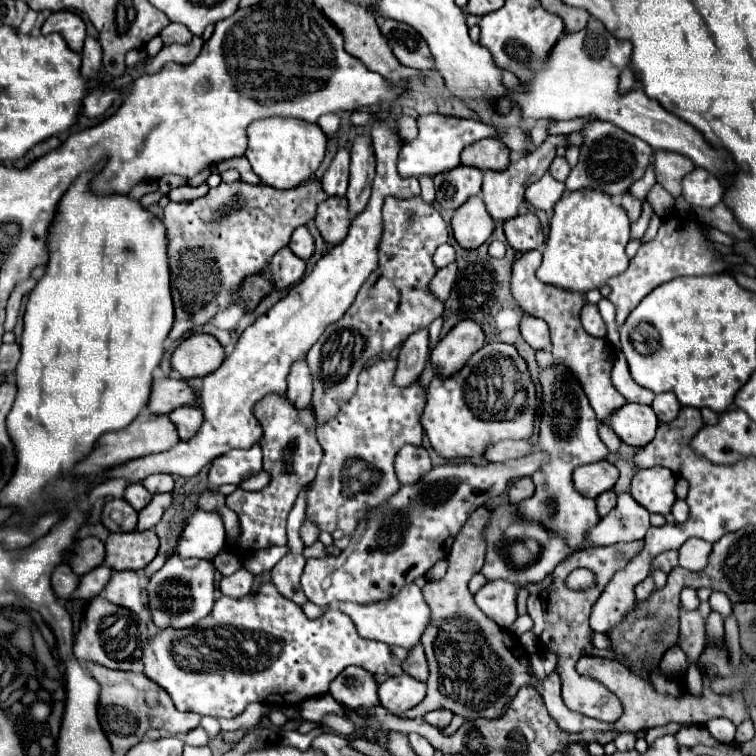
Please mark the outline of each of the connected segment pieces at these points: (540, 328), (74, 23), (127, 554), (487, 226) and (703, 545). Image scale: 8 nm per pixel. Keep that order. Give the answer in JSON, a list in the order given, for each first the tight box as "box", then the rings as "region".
[{"box":[520,315,550,349],"region":[[[524,315],[522,321],[520,321],[520,333],[532,349],[548,349],[550,347],[548,325],[538,317]]]},{"box":[42,11,86,53],"region":[[[58,11],[58,13],[52,13],[46,19],[46,23],[42,25],[42,33],[44,35],[60,33],[64,37],[64,41],[68,43],[68,47],[72,51],[80,53],[80,49],[84,45],[84,39],[86,39],[86,25],[76,13]]]},{"box":[106,529,158,571],"region":[[[152,529],[112,533],[106,539],[106,565],[114,571],[140,571],[158,553],[158,537]]]},{"box":[452,197,496,249],"region":[[[470,197],[460,209],[454,211],[452,217],[452,231],[460,247],[464,249],[476,249],[484,245],[496,223],[486,211],[486,205],[480,197]]]},{"box":[680,539,712,571],"region":[[[690,539],[684,547],[680,547],[680,567],[690,571],[700,571],[708,565],[708,555],[712,551],[712,543]]]}]

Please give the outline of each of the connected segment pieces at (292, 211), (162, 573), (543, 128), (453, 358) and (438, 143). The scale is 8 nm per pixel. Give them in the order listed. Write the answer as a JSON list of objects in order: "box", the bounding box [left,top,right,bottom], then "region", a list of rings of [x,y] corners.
[{"box":[164,181,320,339],"region":[[[244,181],[220,183],[204,197],[164,207],[164,225],[170,237],[172,297],[176,321],[170,339],[180,339],[192,325],[208,323],[218,311],[232,305],[232,293],[240,283],[260,273],[268,259],[288,245],[296,227],[306,225],[316,215],[314,197],[320,191],[318,181],[306,181],[302,187],[278,191],[268,185],[248,185]]]},{"box":[148,553,214,629],"region":[[[176,553],[168,557],[166,565],[156,571],[148,583],[148,603],[158,629],[184,629],[200,621],[214,605],[214,563],[206,559],[180,559]]]},{"box":[530,121,554,147],"region":[[[536,121],[536,125],[532,127],[530,131],[530,139],[532,139],[532,145],[534,147],[540,147],[544,143],[544,139],[548,137],[548,127],[552,125],[554,121]]]},{"box":[432,321,486,377],"region":[[[460,321],[450,333],[432,349],[432,365],[438,375],[450,377],[462,369],[468,359],[486,345],[484,331],[476,321]]]},{"box":[398,113,496,177],"region":[[[440,113],[422,115],[418,117],[418,137],[402,145],[398,157],[398,171],[402,177],[420,177],[420,175],[438,175],[440,171],[450,171],[452,167],[460,165],[460,153],[464,147],[472,145],[474,141],[496,137],[496,129],[478,121],[478,119],[462,119],[462,117],[448,117]]]}]

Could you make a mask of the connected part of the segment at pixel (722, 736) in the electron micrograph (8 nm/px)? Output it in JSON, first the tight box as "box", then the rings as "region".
{"box":[706,719,736,743],"region":[[[714,719],[714,721],[708,721],[706,723],[710,735],[722,743],[732,743],[734,741],[734,731],[736,731],[736,725],[730,723],[728,719]]]}

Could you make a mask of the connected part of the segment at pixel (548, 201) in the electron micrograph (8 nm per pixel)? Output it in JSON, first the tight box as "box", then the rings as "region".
{"box":[526,171,564,213],"region":[[[546,171],[532,187],[526,189],[526,201],[536,209],[544,209],[550,213],[556,201],[562,197],[562,193],[564,193],[564,183],[558,183]]]}

